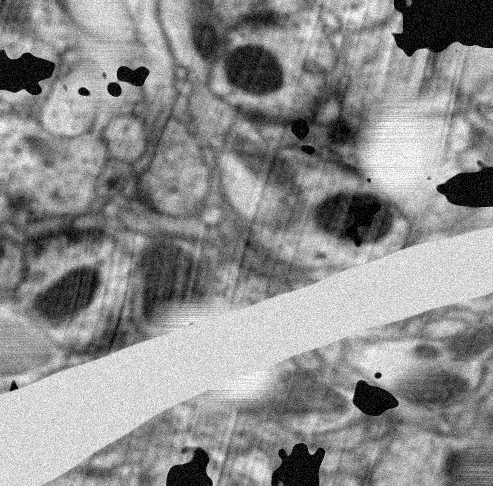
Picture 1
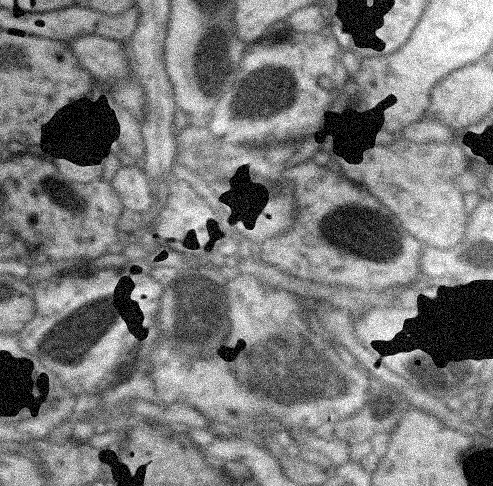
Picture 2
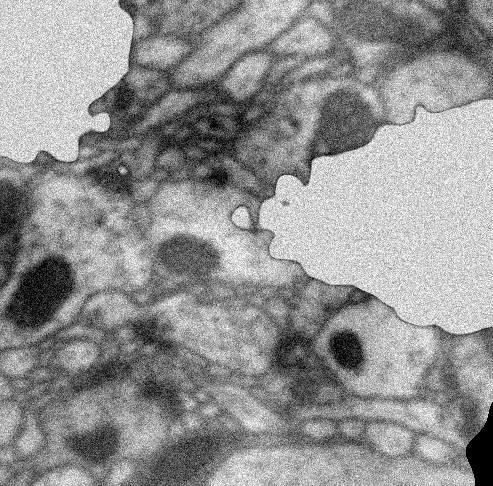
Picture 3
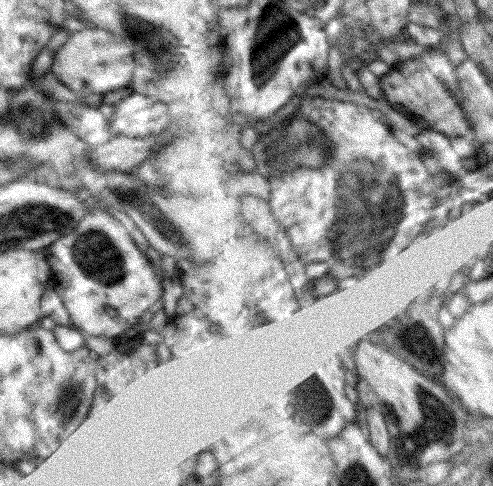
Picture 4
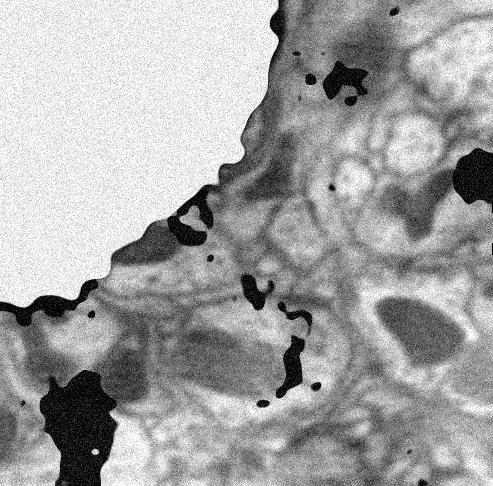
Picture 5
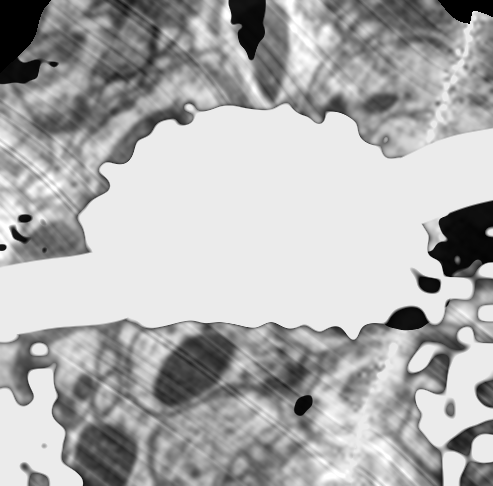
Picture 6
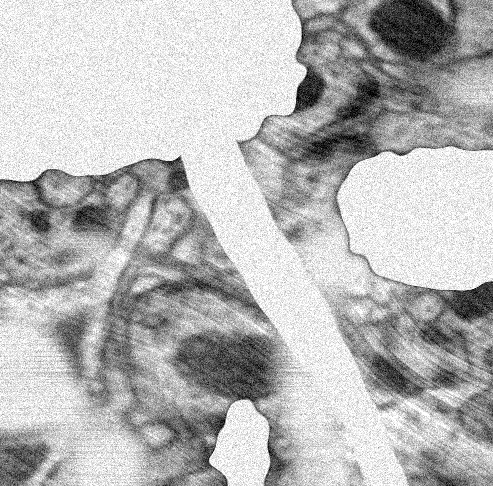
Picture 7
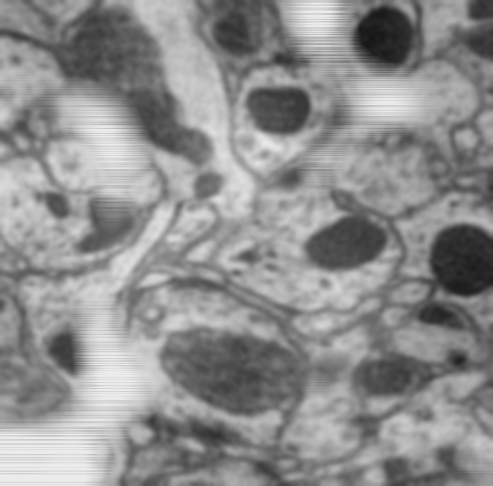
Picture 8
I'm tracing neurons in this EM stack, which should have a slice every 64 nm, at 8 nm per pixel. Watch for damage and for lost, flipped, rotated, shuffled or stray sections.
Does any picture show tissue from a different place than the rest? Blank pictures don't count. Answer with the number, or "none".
3

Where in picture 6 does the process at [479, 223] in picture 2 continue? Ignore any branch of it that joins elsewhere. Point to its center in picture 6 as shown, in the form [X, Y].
[102, 472]

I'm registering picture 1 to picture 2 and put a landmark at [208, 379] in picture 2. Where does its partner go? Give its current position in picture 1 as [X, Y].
[213, 411]

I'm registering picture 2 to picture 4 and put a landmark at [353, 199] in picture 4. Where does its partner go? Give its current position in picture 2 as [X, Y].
[256, 349]

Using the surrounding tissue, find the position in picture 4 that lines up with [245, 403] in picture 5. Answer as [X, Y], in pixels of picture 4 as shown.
[413, 185]

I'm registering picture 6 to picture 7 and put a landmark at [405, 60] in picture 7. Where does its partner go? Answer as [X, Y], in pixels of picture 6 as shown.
[316, 481]

